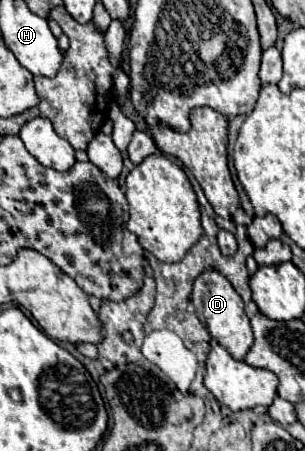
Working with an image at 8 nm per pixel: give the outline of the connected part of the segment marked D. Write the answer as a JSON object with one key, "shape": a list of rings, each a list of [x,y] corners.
{"shape":[[[205,270],[197,276],[193,284],[191,302],[195,306],[197,318],[203,322],[203,326],[209,330],[211,338],[217,340],[235,360],[243,360],[249,348],[253,346],[253,330],[249,324],[249,318],[243,310],[243,300],[231,286],[231,282],[217,270]]]}

